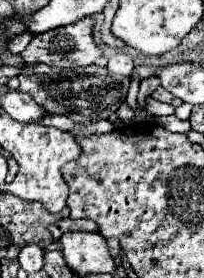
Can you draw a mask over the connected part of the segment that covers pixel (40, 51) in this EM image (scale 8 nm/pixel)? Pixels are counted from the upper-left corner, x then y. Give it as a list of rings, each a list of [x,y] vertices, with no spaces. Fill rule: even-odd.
[[[85,17],[83,21],[75,21],[71,25],[35,35],[33,41],[27,45],[27,49],[21,53],[23,63],[27,63],[27,65],[45,63],[51,67],[87,67],[87,65],[93,65],[93,61],[97,57],[101,57],[101,49],[93,43],[93,37],[91,37],[93,25],[95,23],[89,17]]]

